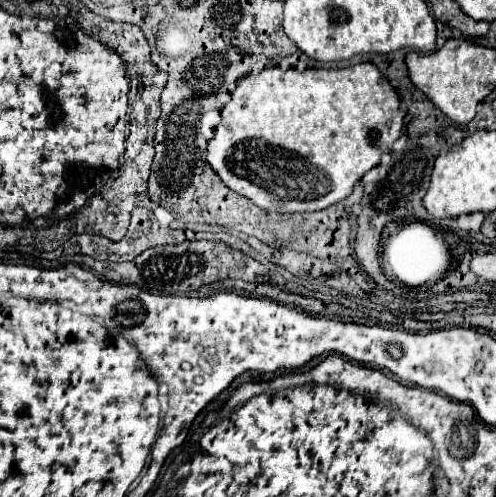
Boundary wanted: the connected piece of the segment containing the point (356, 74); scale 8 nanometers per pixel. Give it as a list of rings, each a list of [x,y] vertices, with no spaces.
[[[360,63],[354,67],[346,67],[346,69],[304,69],[304,71],[298,71],[298,69],[282,71],[282,69],[274,67],[274,69],[264,69],[258,75],[248,75],[238,81],[238,87],[232,93],[230,103],[222,109],[222,123],[216,127],[214,139],[210,139],[210,143],[208,143],[206,159],[208,159],[210,167],[220,175],[220,179],[224,181],[226,187],[240,193],[242,197],[248,197],[254,205],[258,205],[266,211],[274,211],[274,213],[320,211],[320,209],[326,209],[330,205],[346,199],[354,191],[354,185],[362,179],[362,175],[378,165],[382,153],[392,151],[394,141],[402,135],[402,125],[404,125],[404,111],[400,109],[400,99],[398,99],[396,91],[392,89],[392,85],[388,83],[388,79],[372,63]]]

